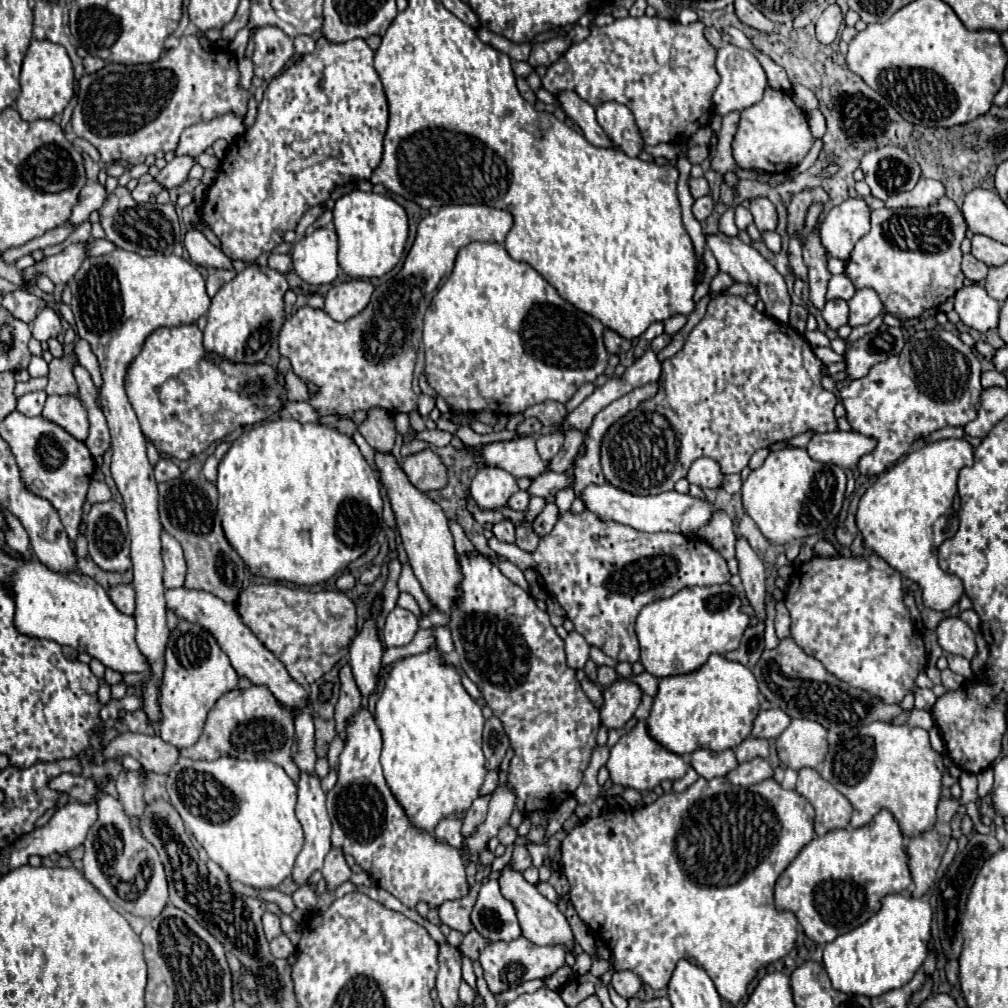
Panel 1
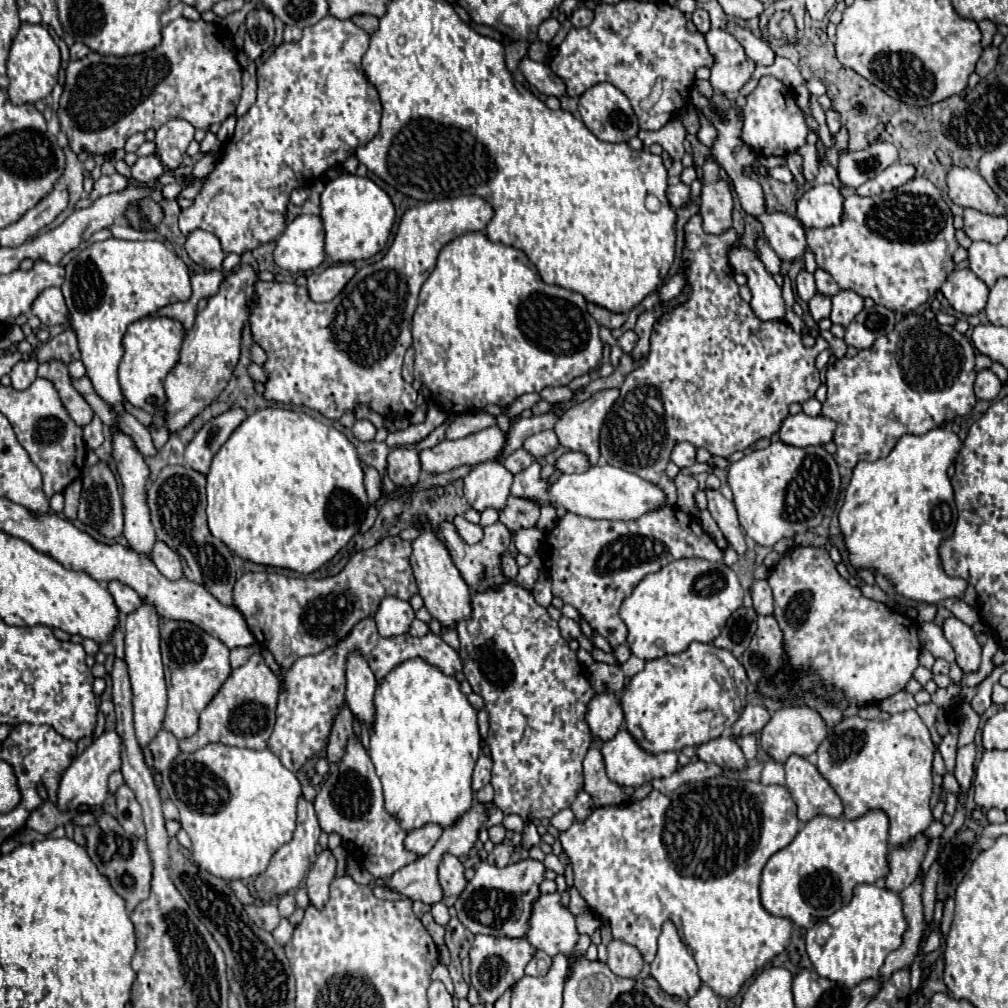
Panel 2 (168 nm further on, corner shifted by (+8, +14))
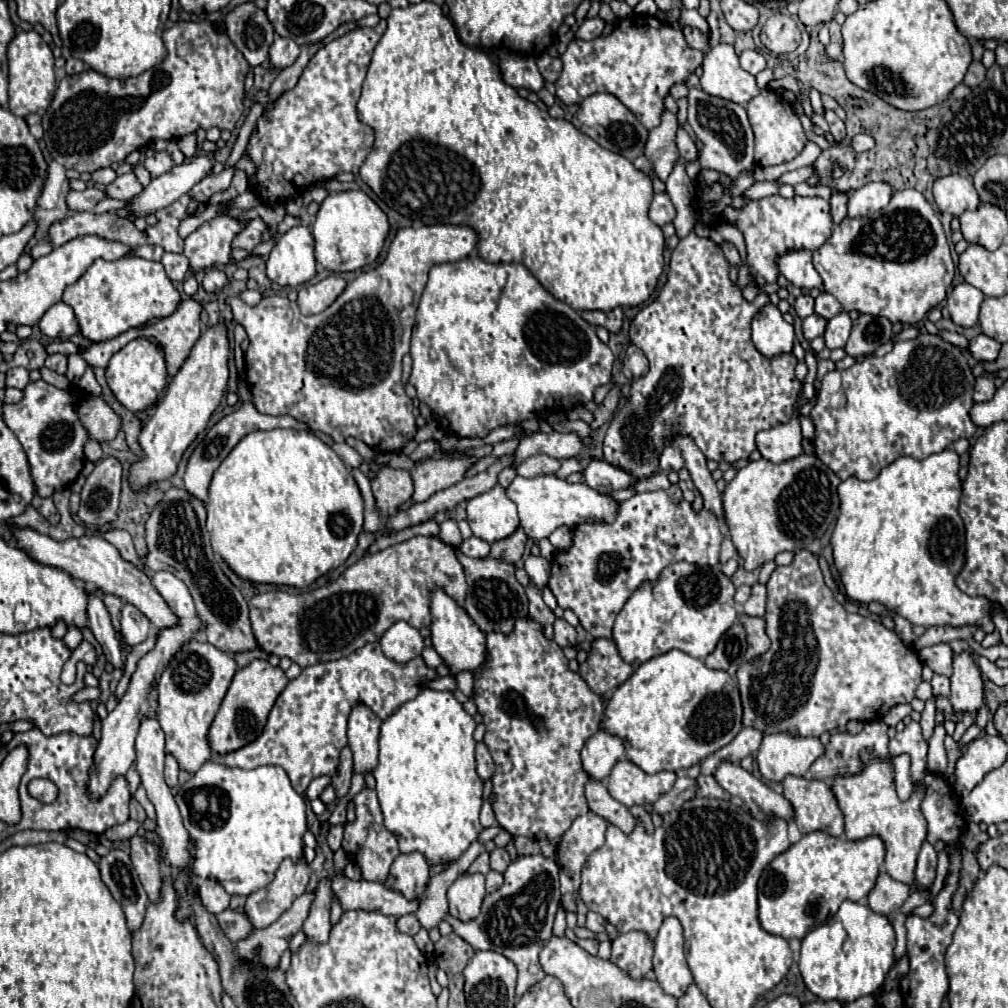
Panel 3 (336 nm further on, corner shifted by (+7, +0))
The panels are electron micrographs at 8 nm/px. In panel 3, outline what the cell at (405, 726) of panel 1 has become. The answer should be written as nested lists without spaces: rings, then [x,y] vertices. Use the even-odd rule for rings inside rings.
[[[421,688],[421,692],[417,694],[417,698],[405,702],[401,708],[397,708],[383,722],[383,726],[381,726],[381,736],[379,736],[379,764],[373,770],[373,776],[377,780],[377,796],[379,796],[379,804],[381,804],[383,816],[385,816],[385,828],[391,834],[395,834],[395,838],[399,840],[399,850],[403,854],[421,852],[425,856],[425,860],[427,860],[429,866],[457,860],[469,848],[469,844],[475,842],[479,838],[479,834],[483,832],[483,826],[479,822],[479,810],[481,810],[481,804],[483,804],[483,782],[481,782],[481,778],[477,776],[477,770],[475,770],[475,744],[477,742],[473,738],[473,730],[475,730],[475,720],[463,710],[461,702],[457,702],[451,692],[435,692],[435,690],[429,690],[429,688]]]

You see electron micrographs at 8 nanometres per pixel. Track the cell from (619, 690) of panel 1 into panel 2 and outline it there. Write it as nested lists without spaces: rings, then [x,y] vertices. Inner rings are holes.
[[[604,688],[600,694],[596,694],[590,700],[586,722],[596,738],[600,738],[602,742],[610,740],[624,724],[624,712],[620,706],[620,698],[614,692]]]

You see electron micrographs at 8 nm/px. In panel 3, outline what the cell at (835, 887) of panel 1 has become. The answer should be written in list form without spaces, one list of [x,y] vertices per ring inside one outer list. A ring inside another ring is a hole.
[[[811,832],[805,834],[797,844],[789,846],[783,854],[773,858],[767,868],[763,870],[759,878],[759,922],[765,932],[781,936],[785,940],[791,938],[803,938],[809,928],[815,928],[817,924],[825,924],[825,920],[831,920],[843,900],[859,902],[869,894],[873,888],[879,866],[885,858],[885,844],[877,836],[869,836],[857,842],[829,836],[827,832]]]

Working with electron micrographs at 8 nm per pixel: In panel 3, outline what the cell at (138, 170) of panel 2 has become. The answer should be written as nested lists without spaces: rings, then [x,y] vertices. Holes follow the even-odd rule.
[[[133,172],[129,174],[123,174],[123,176],[117,176],[111,184],[107,184],[105,188],[105,196],[109,198],[123,198],[123,200],[129,200],[133,196],[137,196],[143,188],[139,184],[139,180],[135,178]]]

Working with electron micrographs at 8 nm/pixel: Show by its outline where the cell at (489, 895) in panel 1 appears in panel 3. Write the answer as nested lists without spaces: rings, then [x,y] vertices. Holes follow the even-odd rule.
[[[539,852],[531,856],[517,856],[509,864],[505,872],[505,884],[497,892],[485,896],[481,912],[475,920],[471,920],[469,924],[461,924],[461,920],[453,920],[451,916],[447,916],[445,920],[475,950],[495,950],[505,958],[509,958],[511,962],[515,962],[519,970],[519,980],[517,980],[517,998],[519,998],[529,986],[545,978],[545,972],[539,964],[539,952],[553,936],[551,928],[559,906],[561,906],[559,864],[555,864],[555,860],[545,858]]]

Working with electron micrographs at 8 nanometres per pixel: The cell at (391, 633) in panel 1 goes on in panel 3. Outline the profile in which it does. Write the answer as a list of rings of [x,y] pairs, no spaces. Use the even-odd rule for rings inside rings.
[[[397,622],[383,634],[381,648],[383,648],[383,654],[393,662],[407,664],[409,660],[421,656],[423,638],[417,628],[409,626],[407,622]]]

